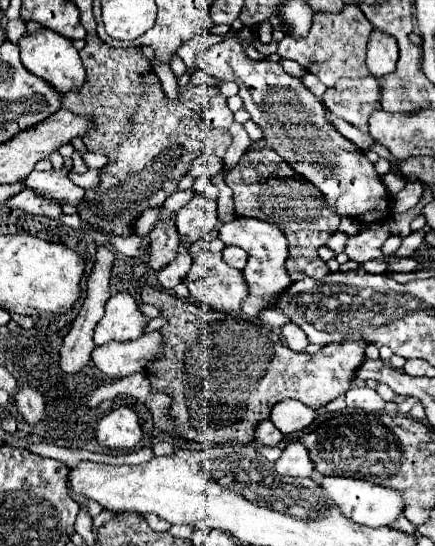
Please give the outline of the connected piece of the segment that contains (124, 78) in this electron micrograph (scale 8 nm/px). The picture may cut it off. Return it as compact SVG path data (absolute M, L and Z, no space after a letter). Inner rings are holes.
M88 35L80 59L86 69L86 79L78 91L68 91L62 97L62 107L74 113L94 115L96 127L84 143L92 153L108 155L108 165L100 171L102 181L96 191L86 191L86 203L78 207L78 215L100 231L128 237L134 215L162 205L164 199L178 189L178 181L196 157L224 157L232 135L226 129L216 131L208 127L202 119L202 107L218 93L218 87L210 83L188 83L180 87L178 101L170 103L142 47L112 49L96 35ZM132 115L136 117L134 125L128 123Z

